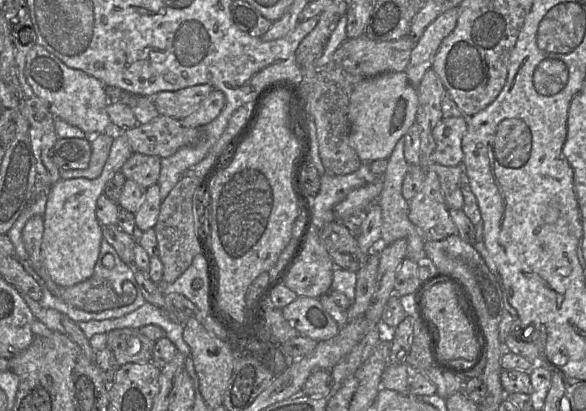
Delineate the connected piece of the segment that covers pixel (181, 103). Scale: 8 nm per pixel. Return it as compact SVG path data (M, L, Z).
M200 84L177 91L162 91L150 98L158 113L175 119L191 114L214 88L209 84Z

